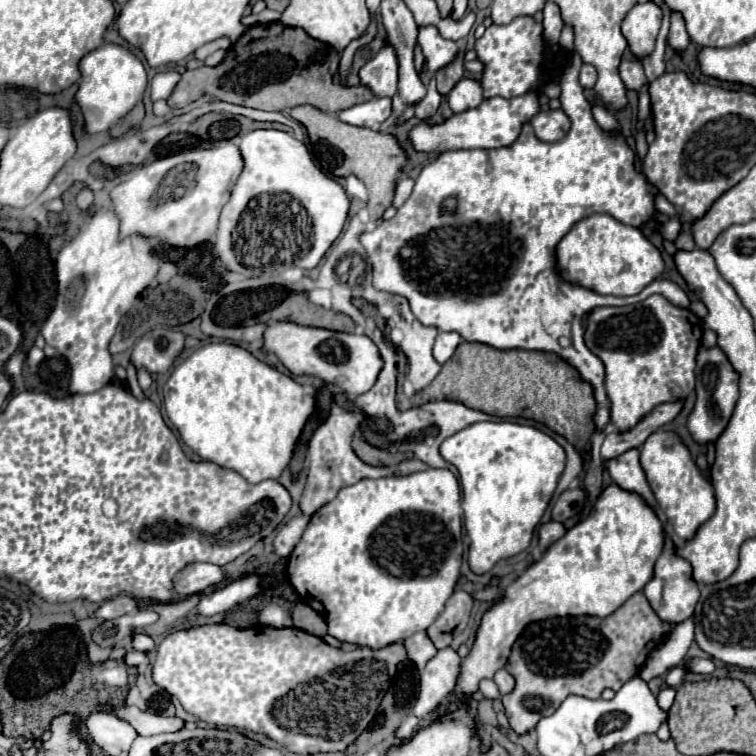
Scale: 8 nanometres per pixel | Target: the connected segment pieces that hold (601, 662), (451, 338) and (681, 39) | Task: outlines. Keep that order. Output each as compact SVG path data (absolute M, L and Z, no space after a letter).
M639 591L627 603L623 603L617 611L613 611L609 617L591 617L591 615L581 615L581 617L551 617L545 621L535 621L529 623L521 637L513 643L509 661L505 669L515 677L517 685L515 691L501 697L505 705L505 713L509 717L511 727L517 733L525 733L537 725L541 717L551 715L561 701L567 695L583 695L583 697L599 697L603 689L613 689L617 691L625 681L635 677L639 669L643 667L649 651L653 651L665 635L669 635L675 629L675 625L669 625L667 621L661 621L653 607L649 605L647 597Z
M439 333L433 347L433 357L437 359L437 363L443 365L455 353L459 343L461 343L459 333Z
M671 11L671 29L669 29L667 43L675 51L681 51L681 49L685 49L689 45L689 33L685 29L685 21L683 21L681 13L677 13L677 11Z

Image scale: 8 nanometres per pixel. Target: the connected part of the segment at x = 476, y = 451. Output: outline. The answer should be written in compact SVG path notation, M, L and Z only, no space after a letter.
M483 421L461 429L453 437L447 437L441 443L441 455L443 459L447 459L457 467L461 477L465 529L471 539L469 545L471 571L479 575L487 573L499 559L507 559L525 551L564 471L565 451L561 445L543 431L529 425L509 421Z

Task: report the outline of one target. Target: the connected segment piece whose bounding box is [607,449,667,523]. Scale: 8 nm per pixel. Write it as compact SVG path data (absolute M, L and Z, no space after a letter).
M629 449L627 453L607 461L607 469L609 469L609 475L611 475L611 479L613 479L613 483L617 487L621 487L621 489L625 489L629 493L637 493L649 507L655 509L659 519L663 523L667 523L665 517L661 515L659 507L657 507L657 501L655 501L655 497L653 497L653 493L649 489L645 473L643 473L643 469L639 465L639 451L637 449Z

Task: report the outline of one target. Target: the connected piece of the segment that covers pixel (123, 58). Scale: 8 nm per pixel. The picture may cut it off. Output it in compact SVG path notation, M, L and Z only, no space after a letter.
M103 43L99 49L87 53L81 59L79 69L81 85L77 91L77 101L83 109L87 133L103 133L111 129L113 123L125 117L141 101L147 87L147 73L141 59L123 45Z

